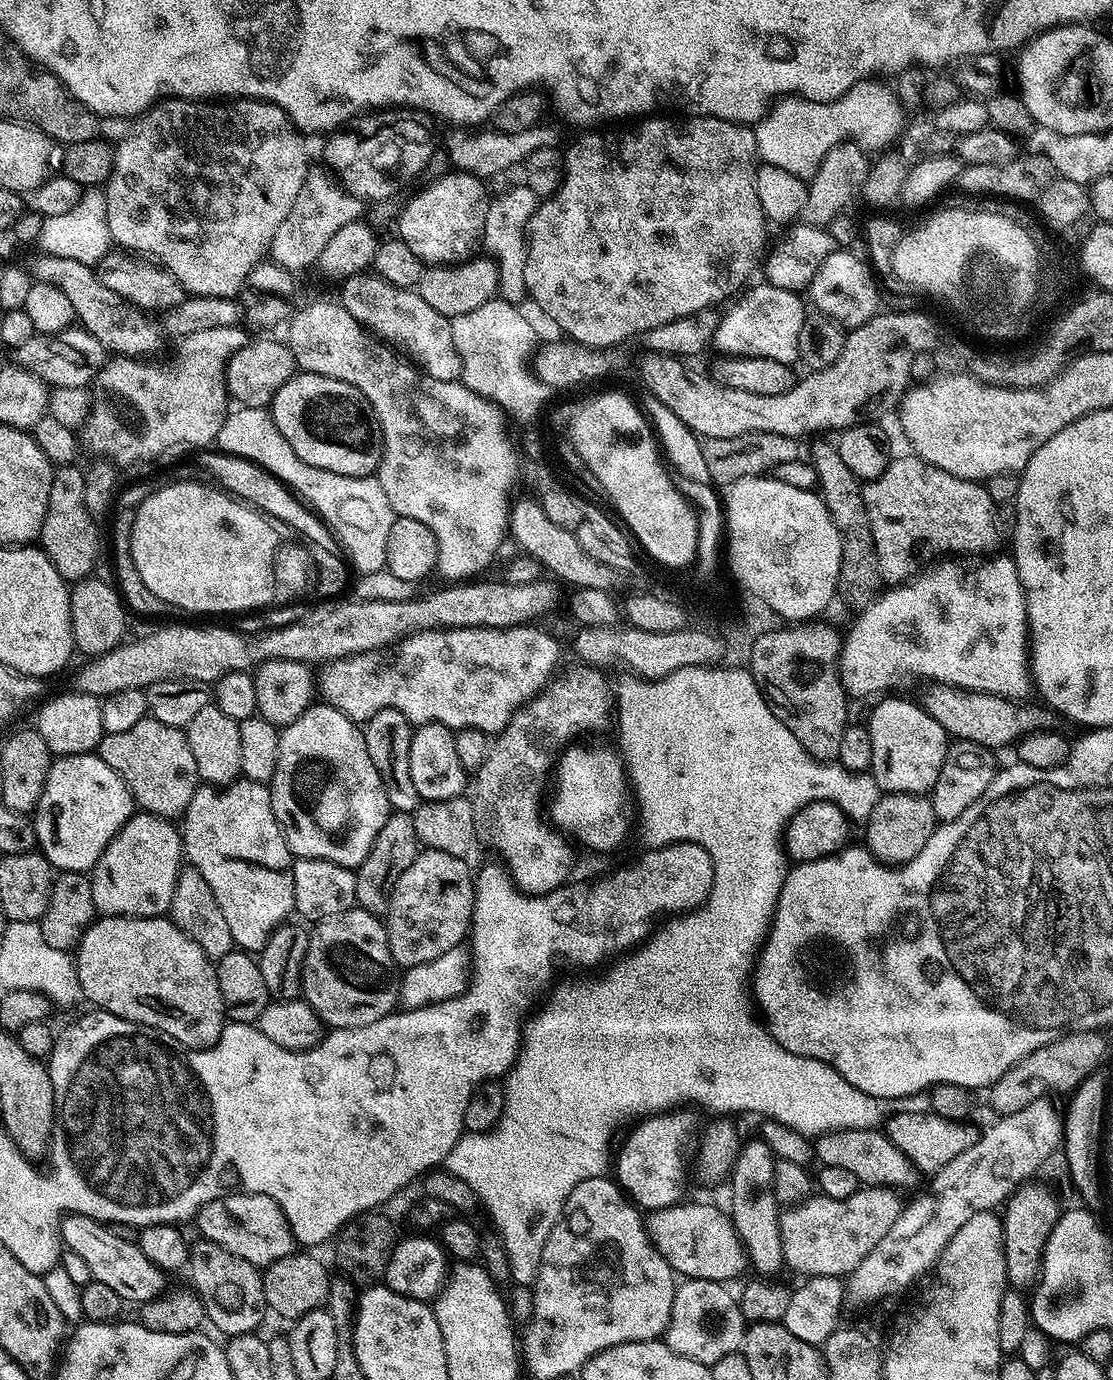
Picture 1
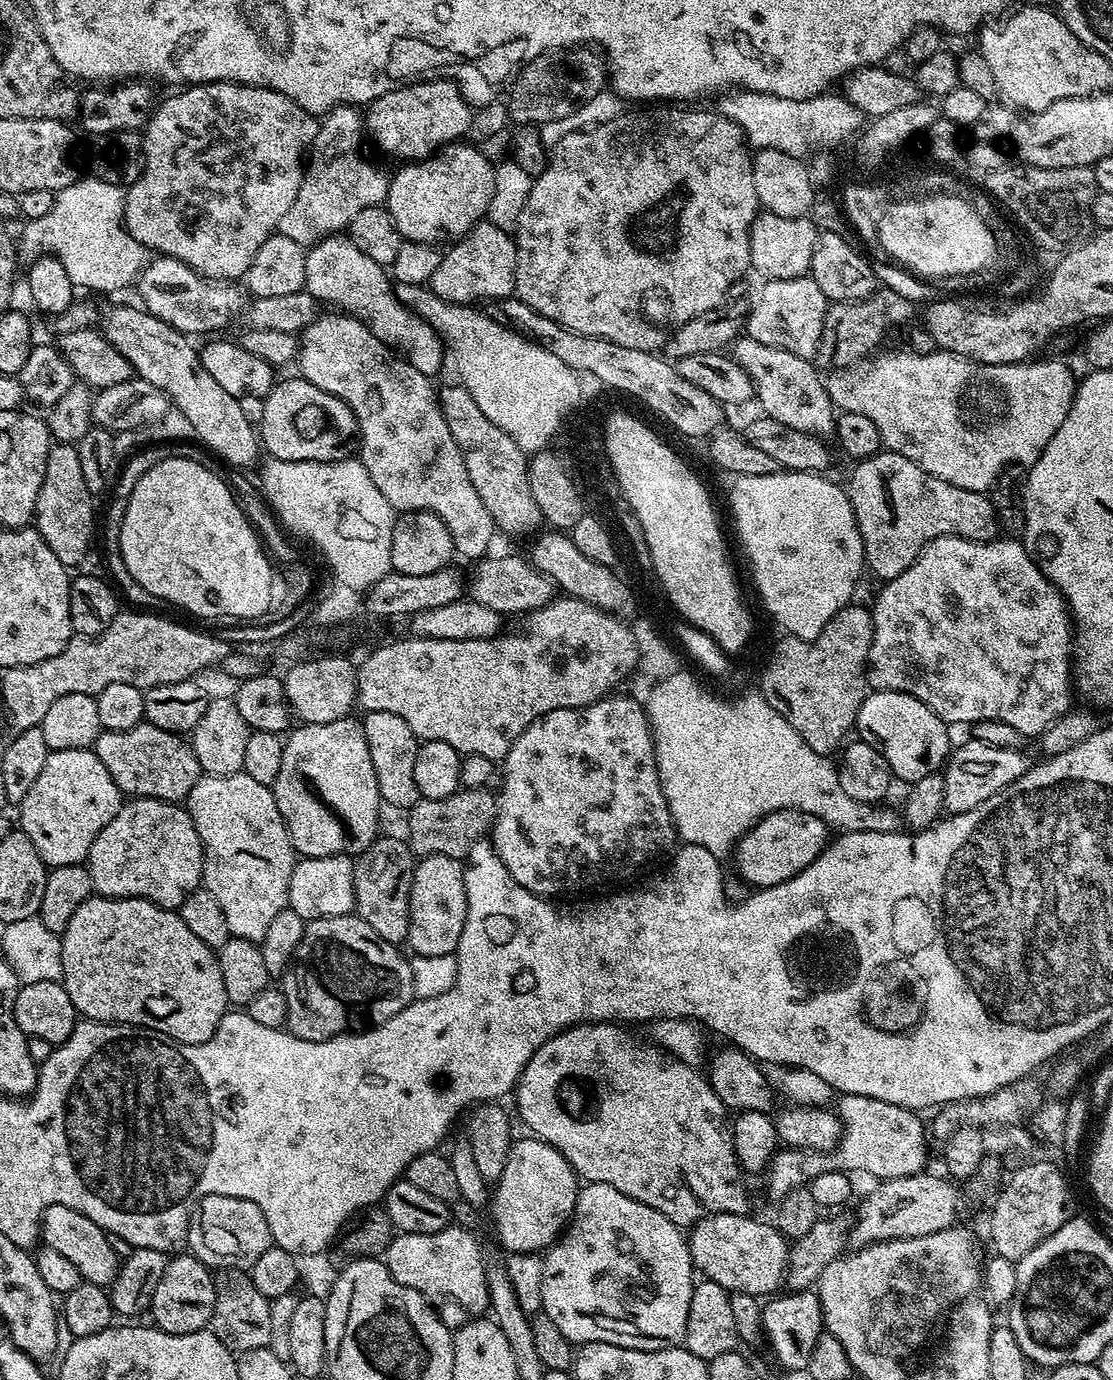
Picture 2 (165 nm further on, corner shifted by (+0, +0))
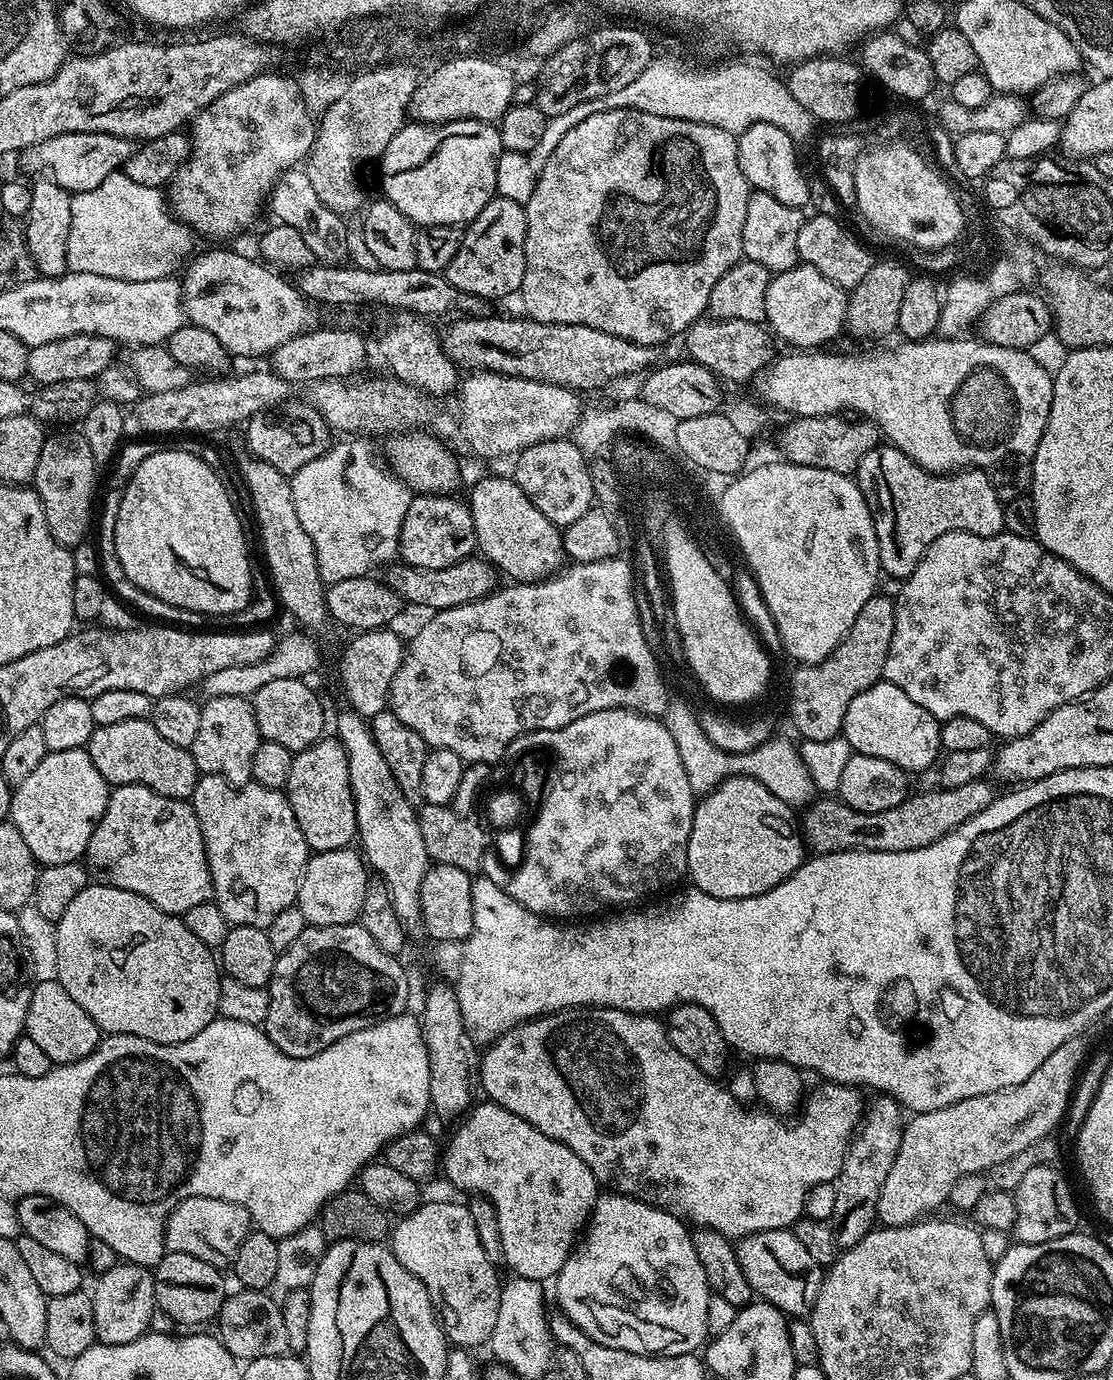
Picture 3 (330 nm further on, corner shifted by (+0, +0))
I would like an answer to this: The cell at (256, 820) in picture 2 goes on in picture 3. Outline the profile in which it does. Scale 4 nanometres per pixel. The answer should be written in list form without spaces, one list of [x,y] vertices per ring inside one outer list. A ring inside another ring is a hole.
[[[201,775],[192,791],[190,803],[198,818],[198,826],[202,826],[214,903],[220,907],[222,914],[226,914],[229,925],[268,929],[277,914],[295,905],[300,879],[310,855],[308,843],[298,826],[298,818],[294,818],[287,795],[255,782],[235,788],[221,776]]]

